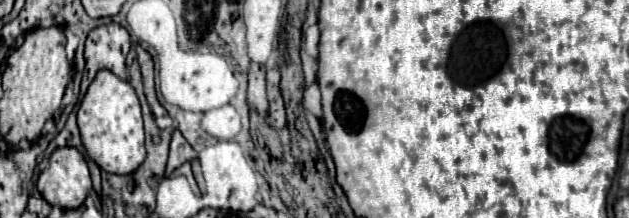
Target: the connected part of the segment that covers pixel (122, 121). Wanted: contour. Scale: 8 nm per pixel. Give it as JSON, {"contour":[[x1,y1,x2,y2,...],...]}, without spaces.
{"contour":[[103,69,97,73,93,83,87,89,87,95,81,101,77,111,77,123,81,129,81,141,87,149,87,155,107,173,127,175,133,173,145,159,145,135,141,105,133,87,115,77,111,71]]}

